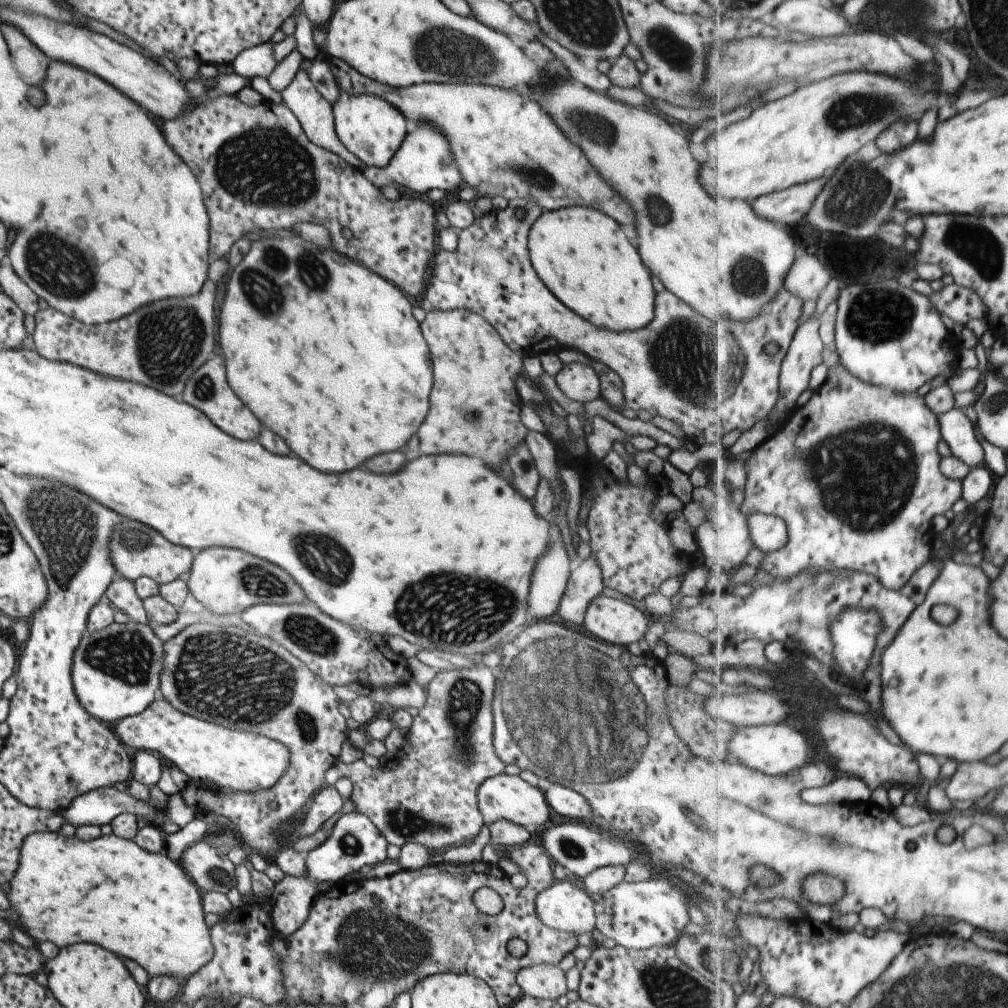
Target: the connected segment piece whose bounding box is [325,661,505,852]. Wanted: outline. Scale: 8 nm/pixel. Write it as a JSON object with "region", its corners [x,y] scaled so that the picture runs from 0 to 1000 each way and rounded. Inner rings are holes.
{"region":[[[473,656],[468,663],[432,667],[432,672],[422,683],[423,698],[410,712],[405,723],[407,730],[395,745],[393,762],[381,762],[377,759],[367,762],[361,753],[349,758],[334,754],[331,760],[327,760],[322,772],[324,776],[338,769],[347,772],[350,784],[346,796],[351,798],[353,806],[367,812],[386,837],[398,840],[408,834],[428,842],[429,845],[439,845],[452,838],[466,837],[476,827],[480,813],[474,802],[474,783],[481,774],[500,767],[501,762],[498,754],[491,749],[488,736],[488,700],[493,676],[487,664]]]}

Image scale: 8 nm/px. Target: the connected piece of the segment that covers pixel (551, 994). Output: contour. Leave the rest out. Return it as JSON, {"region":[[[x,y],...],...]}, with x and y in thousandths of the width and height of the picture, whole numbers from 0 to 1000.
{"region":[[[535,956],[518,960],[512,974],[520,986],[533,991],[550,992],[563,984],[561,964],[556,957]]]}

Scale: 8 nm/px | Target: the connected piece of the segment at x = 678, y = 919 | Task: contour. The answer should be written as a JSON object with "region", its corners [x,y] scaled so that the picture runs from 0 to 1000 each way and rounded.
{"region":[[[657,871],[623,876],[620,873],[599,887],[584,887],[587,892],[591,921],[622,941],[643,941],[667,938],[686,917],[686,894]]]}

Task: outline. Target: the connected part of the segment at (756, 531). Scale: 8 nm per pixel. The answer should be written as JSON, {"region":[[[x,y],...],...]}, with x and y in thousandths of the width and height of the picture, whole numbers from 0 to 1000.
{"region":[[[756,508],[746,510],[743,515],[744,530],[746,530],[749,542],[758,549],[772,548],[782,542],[786,529],[783,527],[780,516]]]}

